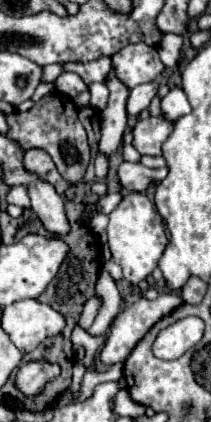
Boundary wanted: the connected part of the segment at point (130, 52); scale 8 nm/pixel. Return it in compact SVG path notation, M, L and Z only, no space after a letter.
M144 42L124 46L120 52L112 56L112 66L116 68L116 76L128 88L152 82L164 70L164 64L160 62L156 48Z

